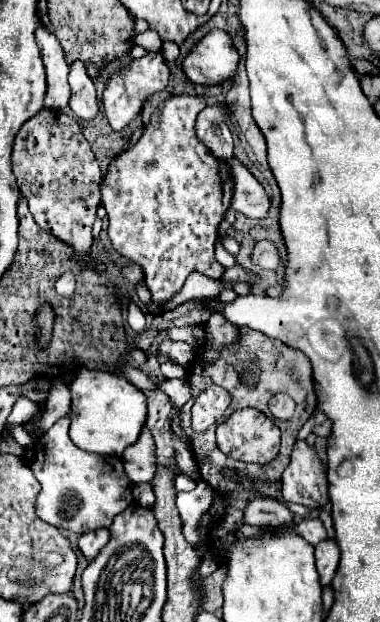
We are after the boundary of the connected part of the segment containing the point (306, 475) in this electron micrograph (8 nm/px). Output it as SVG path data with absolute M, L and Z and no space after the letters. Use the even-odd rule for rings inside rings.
M297 440L291 462L281 476L281 494L287 502L297 502L309 510L323 508L327 498L327 478L321 460L305 440Z

